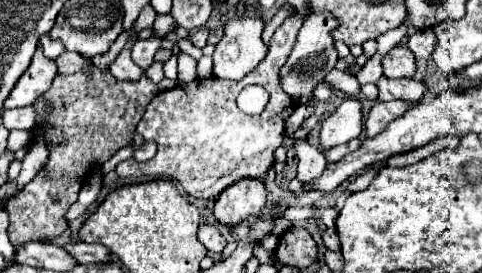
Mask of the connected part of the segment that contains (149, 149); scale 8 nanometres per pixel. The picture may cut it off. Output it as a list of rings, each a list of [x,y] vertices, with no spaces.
[[[145,141],[142,146],[134,147],[133,157],[138,162],[147,161],[150,157],[154,157],[154,153],[157,151],[156,143],[152,141]]]

